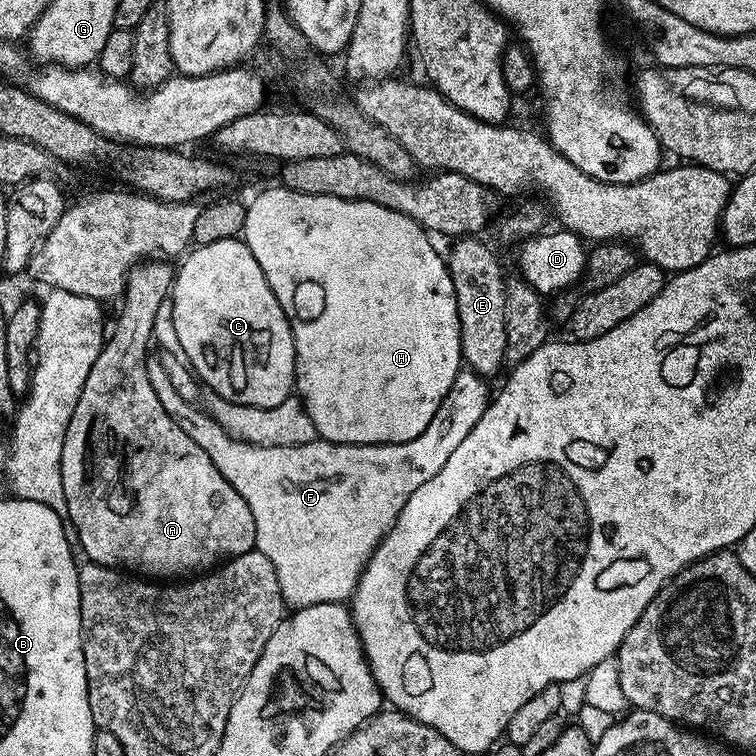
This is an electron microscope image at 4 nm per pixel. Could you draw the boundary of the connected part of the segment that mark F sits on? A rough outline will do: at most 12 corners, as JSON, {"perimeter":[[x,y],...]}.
{"perimeter":[[464,366],[405,444],[254,446],[148,373],[250,506],[292,610],[351,601],[488,409]]}

